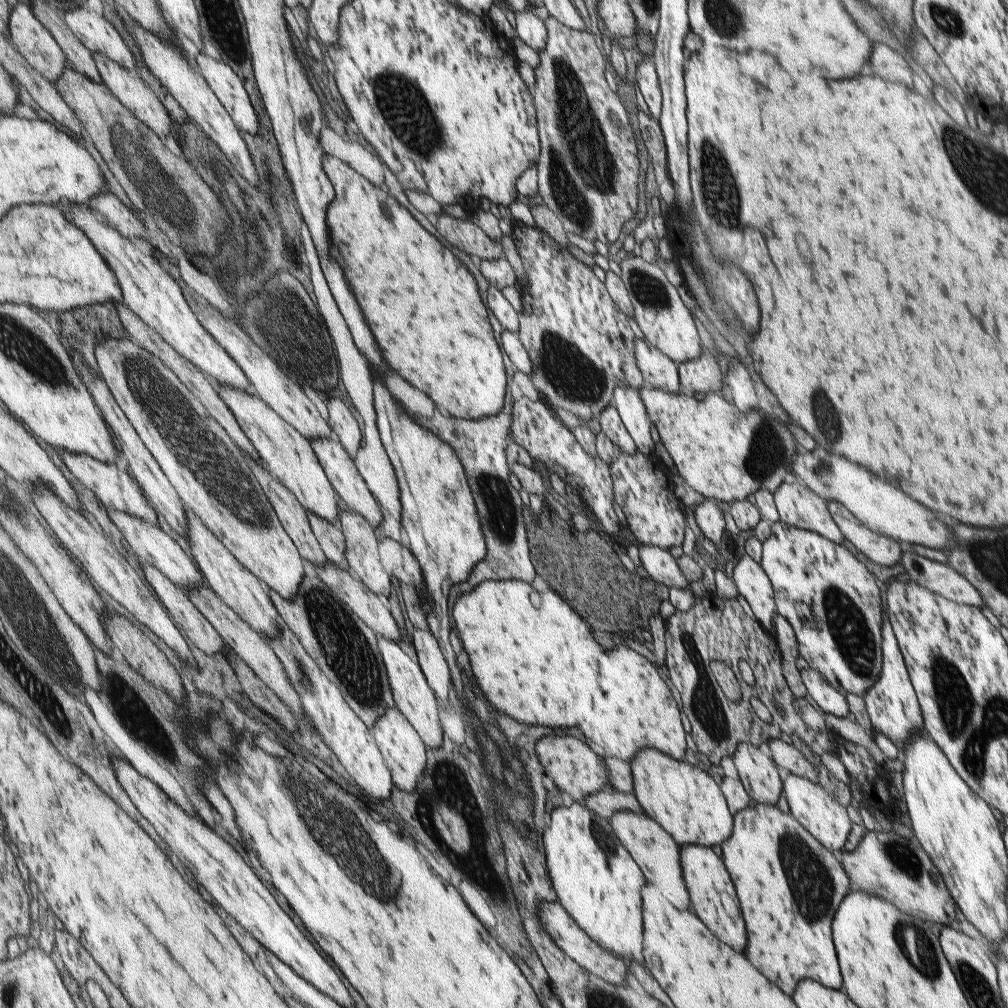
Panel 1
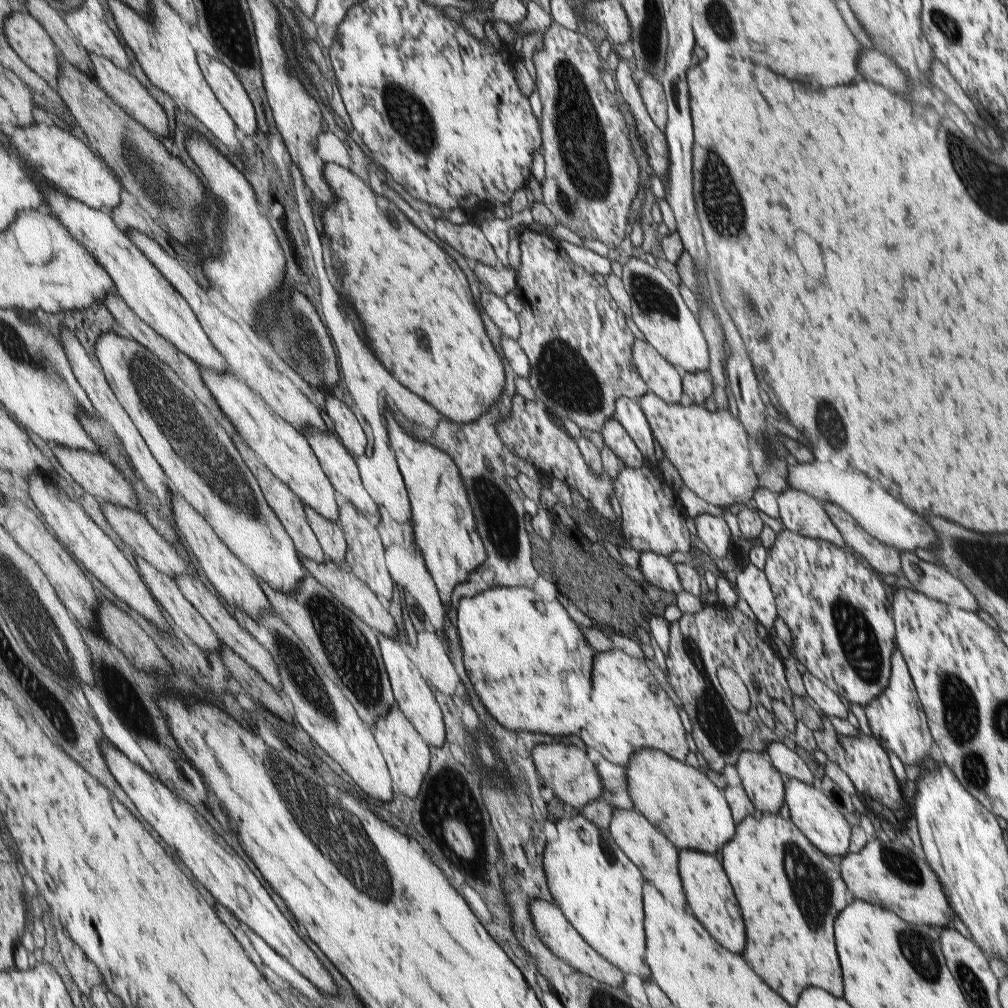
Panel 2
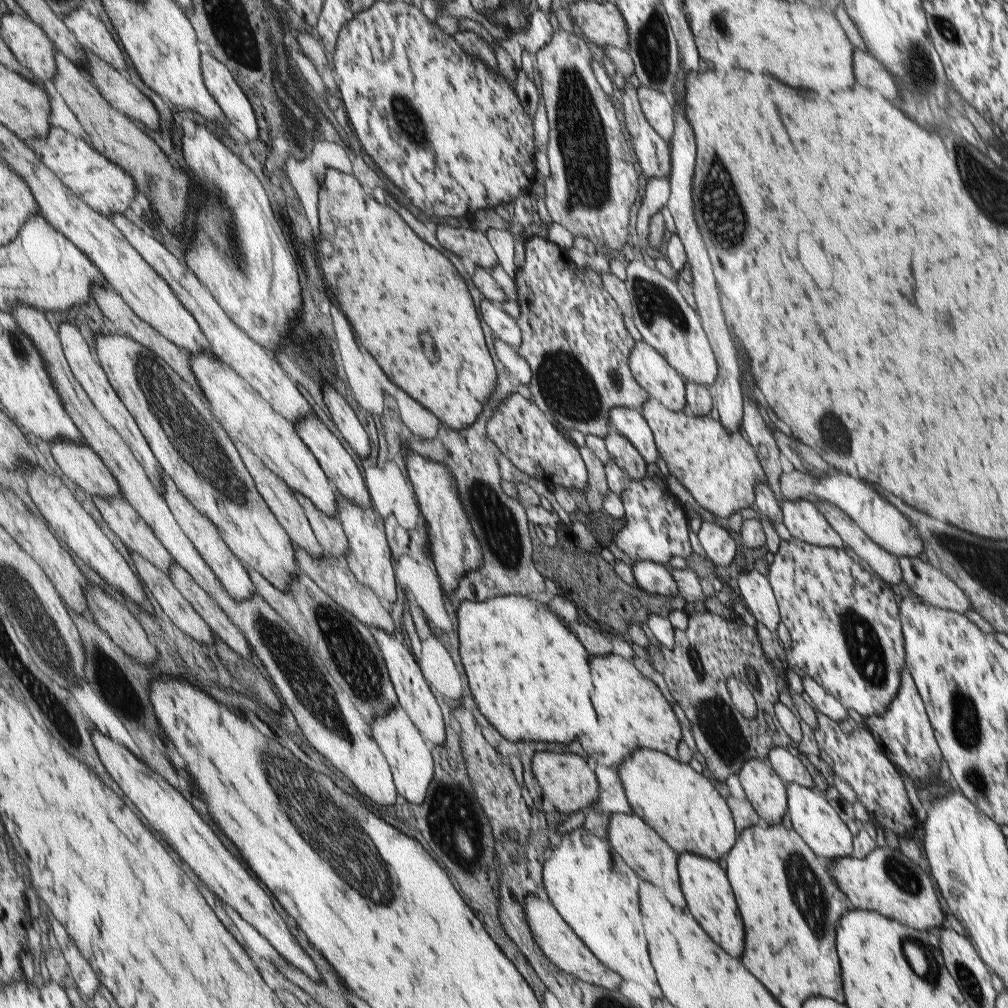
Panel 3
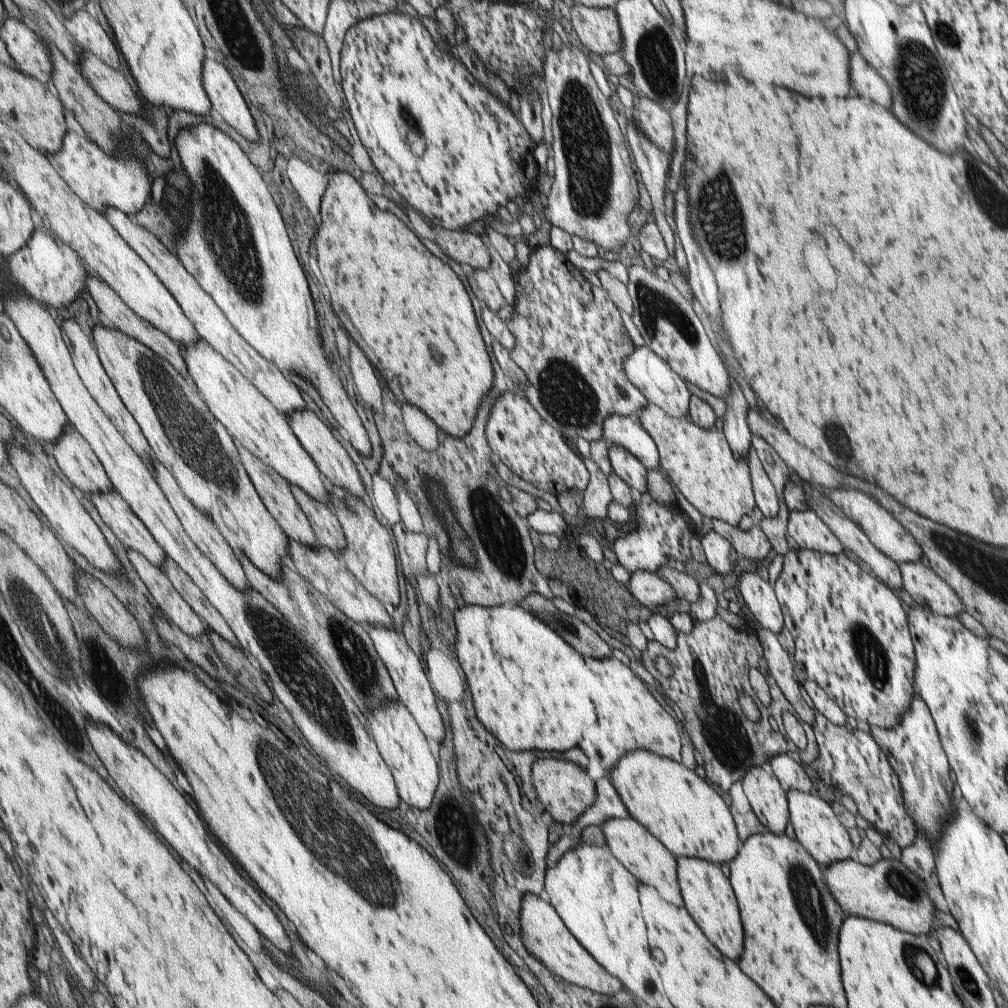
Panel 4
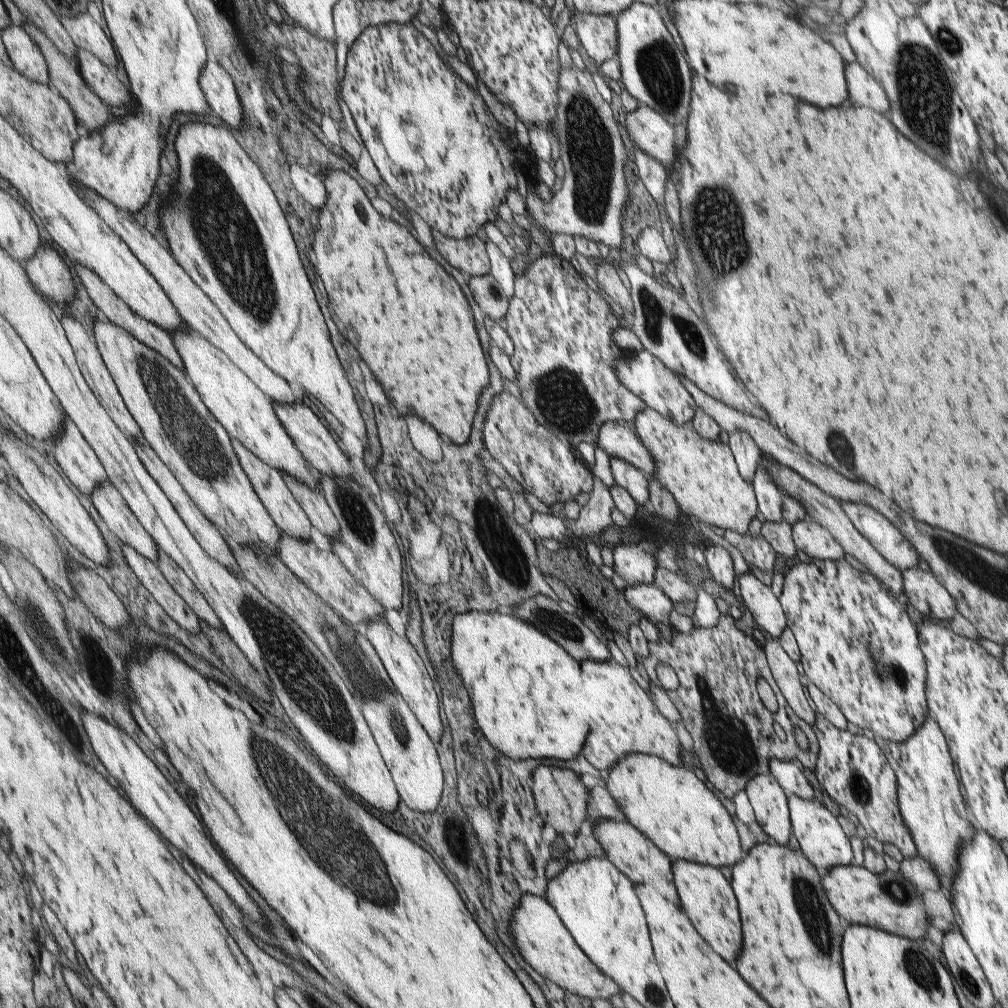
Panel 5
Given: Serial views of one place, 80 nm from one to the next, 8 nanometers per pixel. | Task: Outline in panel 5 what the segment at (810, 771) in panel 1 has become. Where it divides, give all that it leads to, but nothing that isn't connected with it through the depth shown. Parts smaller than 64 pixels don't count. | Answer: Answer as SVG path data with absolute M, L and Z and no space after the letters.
M771 758L768 762L768 770L788 797L808 801L817 797L816 790L809 785L803 775L802 767L796 761L781 761L779 758Z

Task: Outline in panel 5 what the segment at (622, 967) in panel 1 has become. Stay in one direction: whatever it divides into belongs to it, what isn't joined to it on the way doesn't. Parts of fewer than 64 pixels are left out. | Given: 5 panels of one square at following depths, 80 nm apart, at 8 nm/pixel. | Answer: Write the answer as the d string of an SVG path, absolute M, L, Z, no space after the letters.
M525 893L520 900L519 908L513 914L512 926L515 932L515 944L521 953L521 961L528 968L535 969L535 972L545 980L551 980L563 990L586 999L608 1000L610 996L621 993L614 980L605 976L581 952L550 903L541 897Z

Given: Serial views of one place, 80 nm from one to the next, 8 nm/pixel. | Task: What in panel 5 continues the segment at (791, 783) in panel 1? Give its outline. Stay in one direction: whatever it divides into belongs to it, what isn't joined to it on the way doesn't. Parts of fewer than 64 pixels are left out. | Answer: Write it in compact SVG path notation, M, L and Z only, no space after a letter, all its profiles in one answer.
M790 797L790 815L794 836L798 842L800 851L805 858L815 867L828 873L835 867L844 867L851 862L851 848L849 840L845 838L843 830L839 828L837 820L821 805L818 797L803 800Z

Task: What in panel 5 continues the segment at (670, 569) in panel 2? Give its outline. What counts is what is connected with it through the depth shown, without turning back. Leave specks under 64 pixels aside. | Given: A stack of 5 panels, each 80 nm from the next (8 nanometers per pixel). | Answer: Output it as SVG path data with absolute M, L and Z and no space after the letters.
M635 585L624 588L624 599L627 606L638 611L644 618L653 623L670 626L668 619L672 602L656 587L651 585Z

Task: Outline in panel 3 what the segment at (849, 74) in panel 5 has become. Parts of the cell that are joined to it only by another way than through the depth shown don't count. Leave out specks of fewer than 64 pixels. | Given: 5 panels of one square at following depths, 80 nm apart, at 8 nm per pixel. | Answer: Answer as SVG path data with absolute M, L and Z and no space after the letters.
M853 49L853 76L863 88L877 90L887 100L897 100L893 77L867 51Z

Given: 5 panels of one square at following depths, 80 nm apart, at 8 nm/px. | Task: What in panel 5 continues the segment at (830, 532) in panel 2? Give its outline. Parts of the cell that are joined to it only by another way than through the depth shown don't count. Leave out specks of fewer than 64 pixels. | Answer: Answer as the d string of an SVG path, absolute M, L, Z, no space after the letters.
M803 518L791 526L792 541L799 552L820 561L843 559L844 552L837 541L819 524Z

